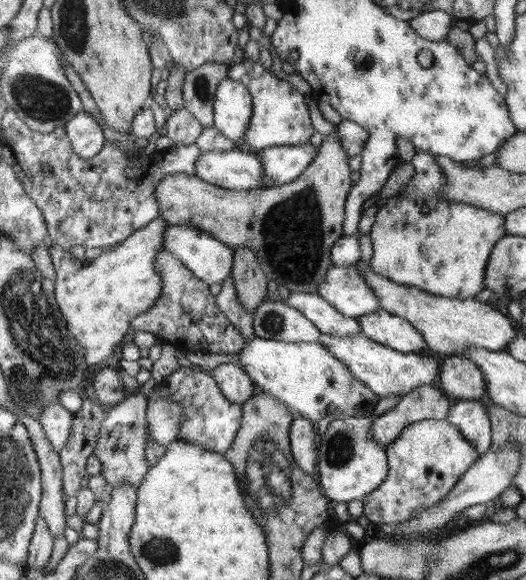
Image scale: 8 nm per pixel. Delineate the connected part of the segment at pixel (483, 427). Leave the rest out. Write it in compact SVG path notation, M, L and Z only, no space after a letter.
M478 400L457 401L449 407L449 415L445 419L459 428L461 434L465 436L465 440L469 440L477 448L477 454L483 455L490 450L492 441L491 420L489 420L489 414L487 414L487 405L483 405L483 402L481 403Z

